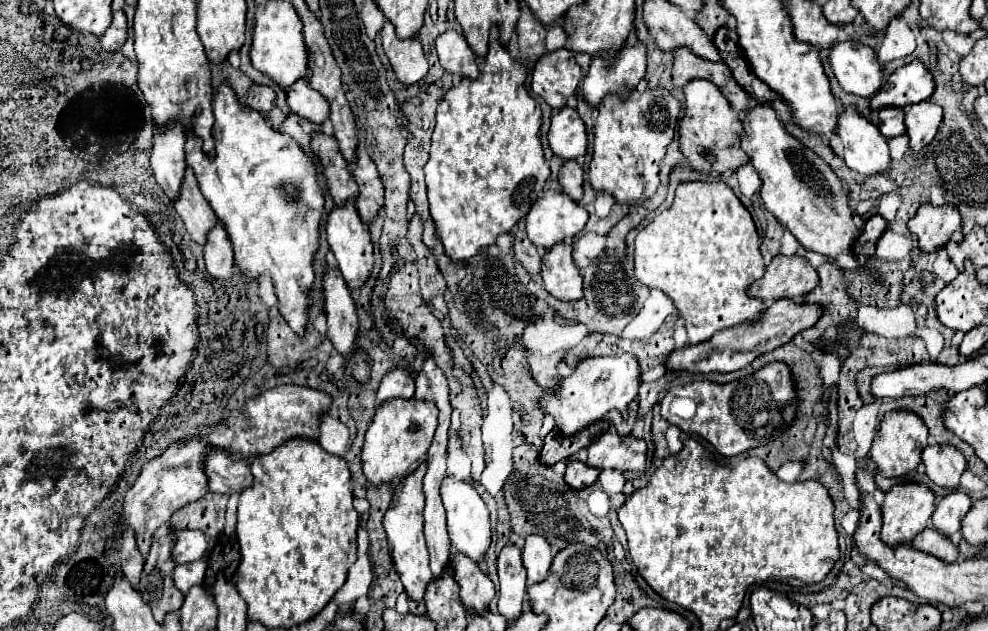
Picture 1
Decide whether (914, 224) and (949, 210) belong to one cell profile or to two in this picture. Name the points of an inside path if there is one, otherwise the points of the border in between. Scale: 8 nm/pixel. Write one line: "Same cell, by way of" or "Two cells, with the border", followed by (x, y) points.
Same cell, by way of (931, 214)

